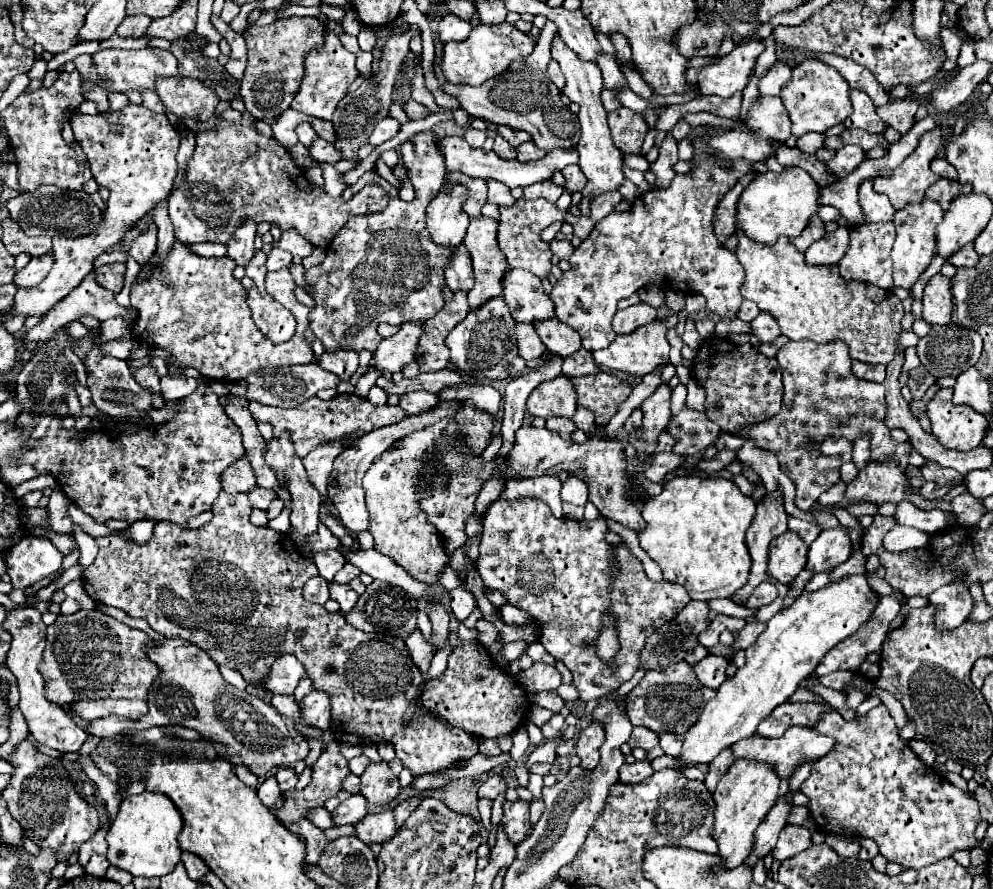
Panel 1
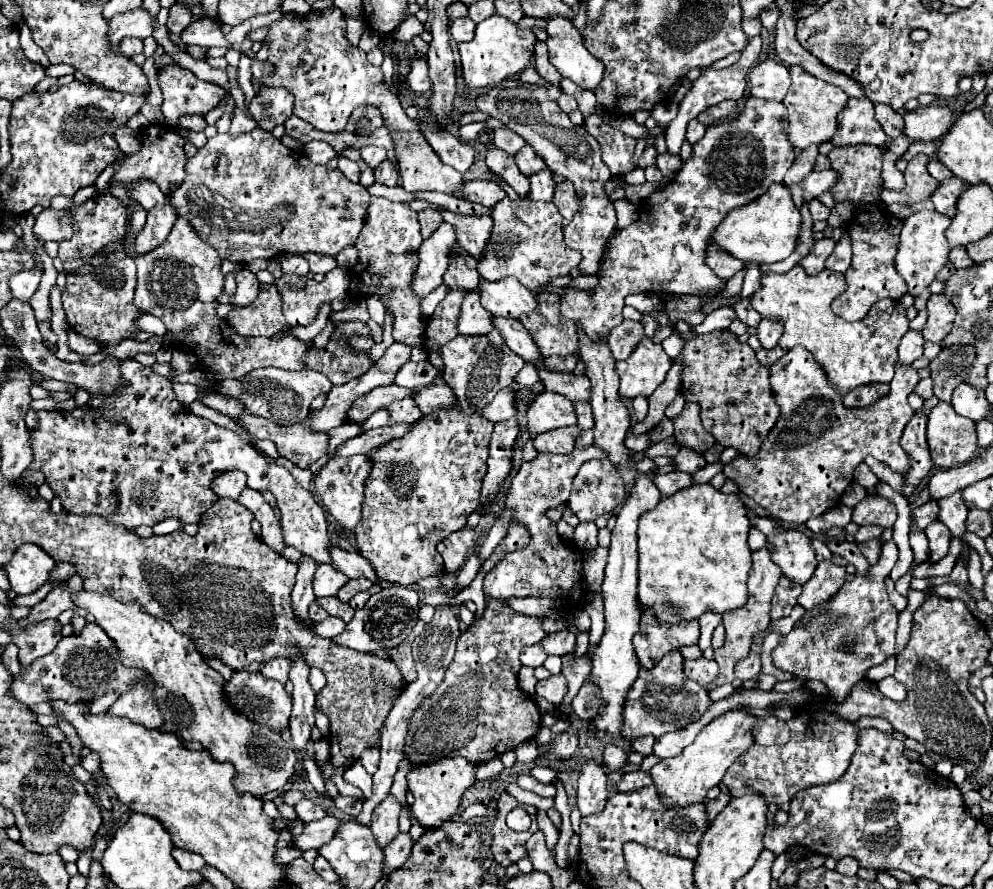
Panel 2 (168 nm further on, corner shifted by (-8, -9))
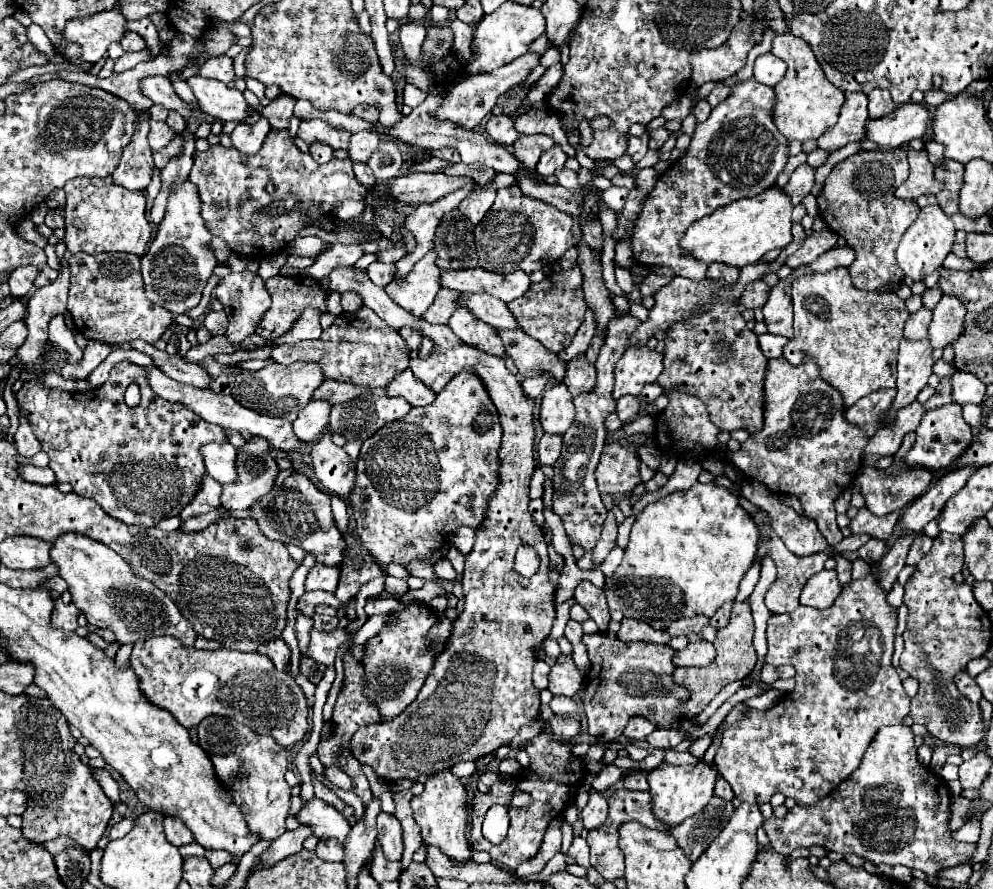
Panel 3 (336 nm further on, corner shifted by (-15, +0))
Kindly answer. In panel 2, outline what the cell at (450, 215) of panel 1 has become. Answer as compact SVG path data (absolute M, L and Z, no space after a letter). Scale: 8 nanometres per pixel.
M442 222L440 228L422 242L418 250L420 264L412 280L412 288L420 298L424 298L436 286L442 284L442 276L450 264L454 244L456 244L456 230L452 228L452 224L446 222Z

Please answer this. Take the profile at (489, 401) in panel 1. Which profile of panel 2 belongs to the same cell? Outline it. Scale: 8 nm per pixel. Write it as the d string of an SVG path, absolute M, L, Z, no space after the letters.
M436 382L424 390L420 390L420 396L414 398L416 404L420 404L420 410L424 416L430 416L436 408L454 408L456 396L452 394L452 388L448 388L442 382Z

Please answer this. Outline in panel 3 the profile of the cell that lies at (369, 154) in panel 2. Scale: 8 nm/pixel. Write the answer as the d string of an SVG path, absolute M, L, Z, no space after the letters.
M359 131L359 133L351 135L349 149L347 149L349 159L353 163L365 163L369 159L371 151L375 151L375 147L379 145L379 141L381 141L381 137L373 131Z

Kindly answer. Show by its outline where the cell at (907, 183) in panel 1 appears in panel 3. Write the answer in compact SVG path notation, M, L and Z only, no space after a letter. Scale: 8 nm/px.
M909 151L911 173L909 179L897 187L895 195L899 199L917 199L921 195L935 195L941 183L933 177L933 163L927 159L927 151Z

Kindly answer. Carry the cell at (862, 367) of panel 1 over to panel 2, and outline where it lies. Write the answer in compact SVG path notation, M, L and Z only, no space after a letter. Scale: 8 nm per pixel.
M864 384L864 386L852 388L844 396L844 404L852 406L852 408L868 406L868 404L876 402L878 398L882 398L884 394L888 394L888 390L890 390L890 384Z

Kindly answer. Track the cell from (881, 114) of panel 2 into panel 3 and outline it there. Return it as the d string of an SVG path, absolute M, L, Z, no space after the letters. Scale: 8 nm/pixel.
M873 89L867 97L869 97L869 117L871 119L889 115L895 109L895 103L887 89Z

